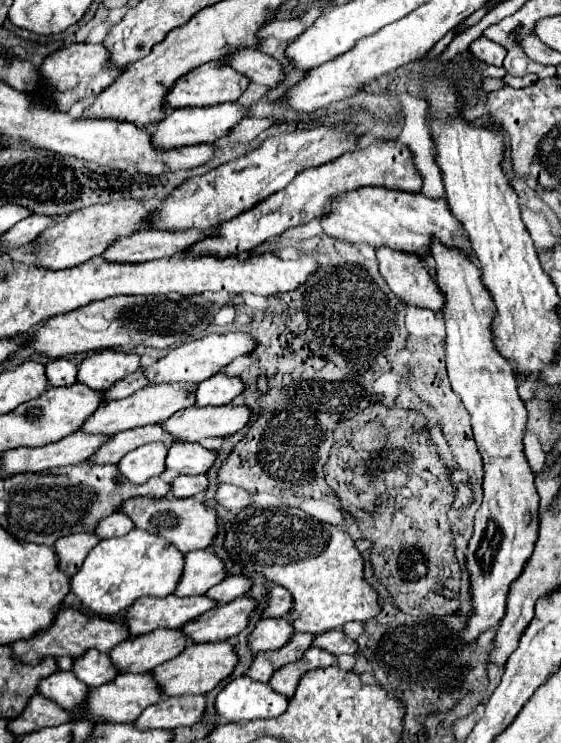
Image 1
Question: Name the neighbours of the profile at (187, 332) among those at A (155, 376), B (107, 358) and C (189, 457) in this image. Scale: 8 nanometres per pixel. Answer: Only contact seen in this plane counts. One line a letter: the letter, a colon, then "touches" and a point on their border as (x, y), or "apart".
A: touches (188, 340)
B: touches (105, 349)
C: apart

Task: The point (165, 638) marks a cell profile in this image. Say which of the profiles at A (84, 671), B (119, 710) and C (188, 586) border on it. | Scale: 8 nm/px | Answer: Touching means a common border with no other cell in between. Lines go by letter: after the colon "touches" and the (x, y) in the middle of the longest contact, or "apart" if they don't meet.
A: touches (113, 663)
B: touches (135, 673)
C: apart

